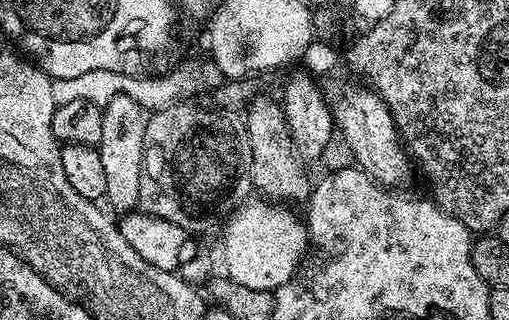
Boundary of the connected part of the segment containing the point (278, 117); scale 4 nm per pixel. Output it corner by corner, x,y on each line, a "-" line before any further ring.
253,99
247,105
246,135
248,147
246,155
250,166
250,178
253,189
261,197
273,202
292,202
288,200
307,201
312,194
313,181
308,181
308,176
300,172
301,157
296,147
292,144
292,135
288,129
288,123
284,117
283,107
272,100

